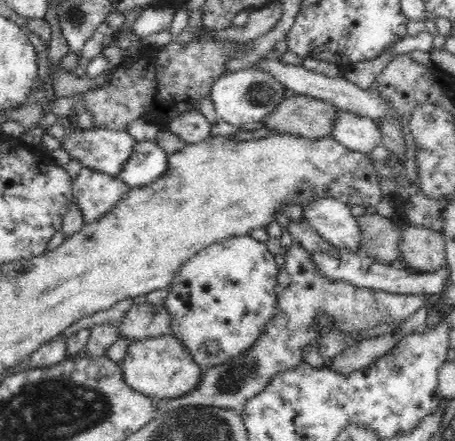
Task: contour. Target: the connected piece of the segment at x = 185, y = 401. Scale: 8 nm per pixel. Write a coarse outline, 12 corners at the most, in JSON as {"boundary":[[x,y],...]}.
{"boundary":[[296,241],[277,274],[276,312],[241,354],[202,370],[156,412],[240,412],[333,330],[396,324],[426,294],[332,281]]}

